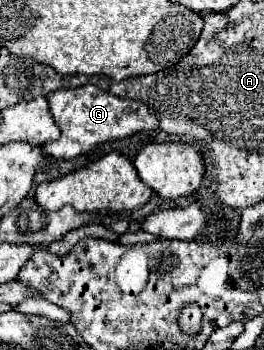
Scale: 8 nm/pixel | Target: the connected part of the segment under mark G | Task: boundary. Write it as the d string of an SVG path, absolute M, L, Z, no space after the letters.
M92 83L76 89L56 91L54 95L48 95L48 103L62 135L58 141L44 143L42 149L56 159L76 159L100 143L126 139L136 135L138 131L160 131L160 121L154 119L146 103L132 99L118 99L118 95L110 95L108 91Z

